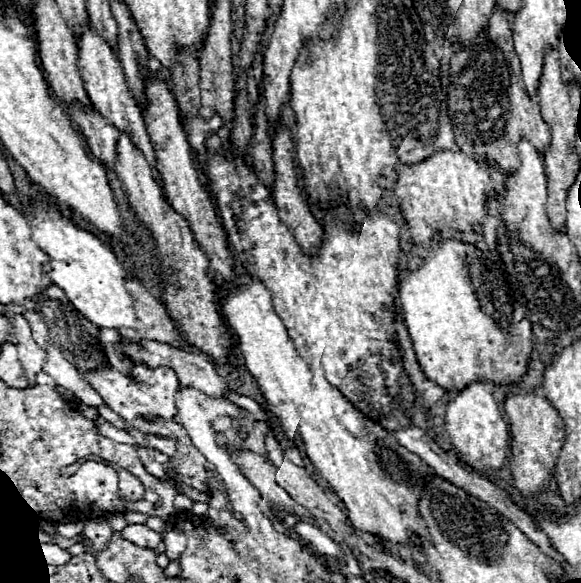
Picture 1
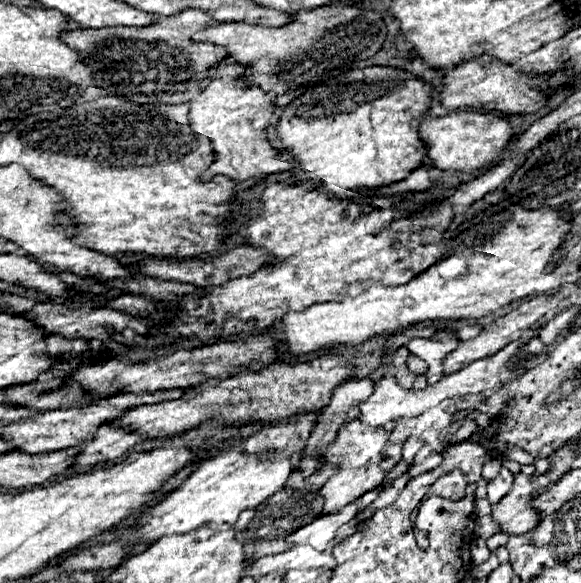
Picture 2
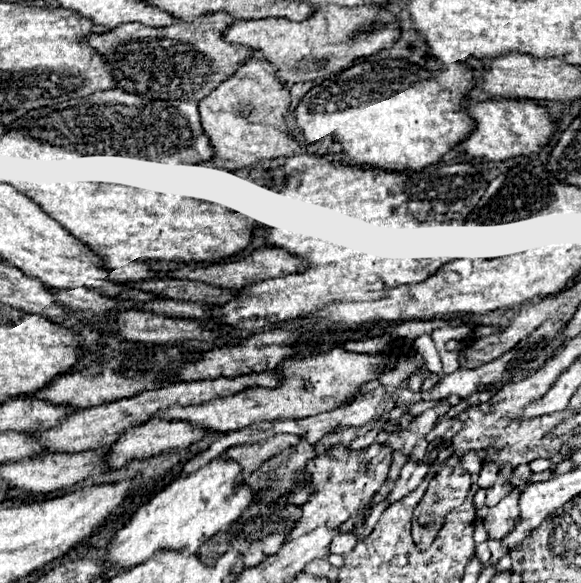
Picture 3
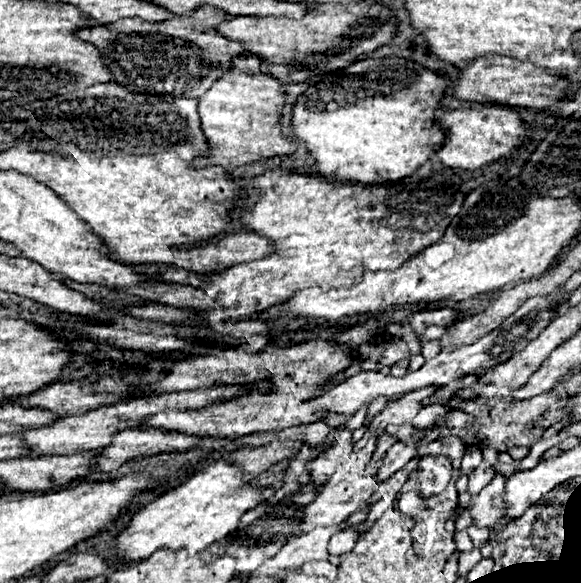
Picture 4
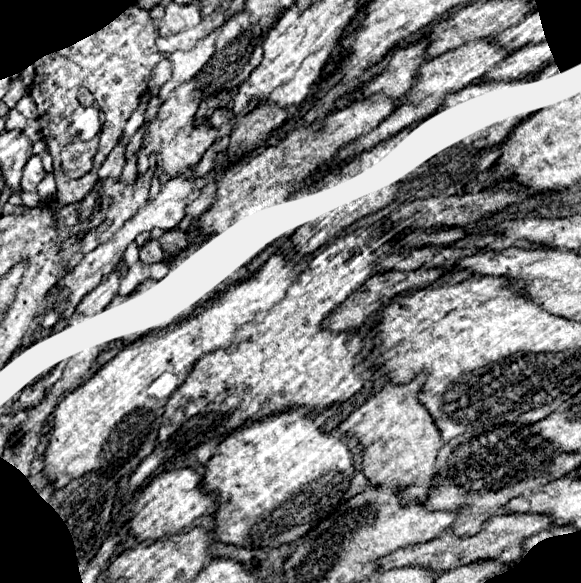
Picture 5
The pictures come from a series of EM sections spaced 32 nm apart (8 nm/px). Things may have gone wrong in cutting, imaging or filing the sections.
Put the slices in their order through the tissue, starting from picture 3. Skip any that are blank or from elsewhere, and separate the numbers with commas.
3, 4, 5, 2, 1

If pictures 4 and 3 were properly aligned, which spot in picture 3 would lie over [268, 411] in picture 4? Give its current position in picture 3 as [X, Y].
[270, 403]

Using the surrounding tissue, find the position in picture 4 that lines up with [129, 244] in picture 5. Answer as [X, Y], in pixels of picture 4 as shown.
[415, 370]

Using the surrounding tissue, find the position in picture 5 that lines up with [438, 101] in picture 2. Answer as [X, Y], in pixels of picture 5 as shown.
[212, 527]

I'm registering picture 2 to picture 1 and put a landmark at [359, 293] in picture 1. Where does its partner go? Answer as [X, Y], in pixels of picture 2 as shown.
[326, 235]

